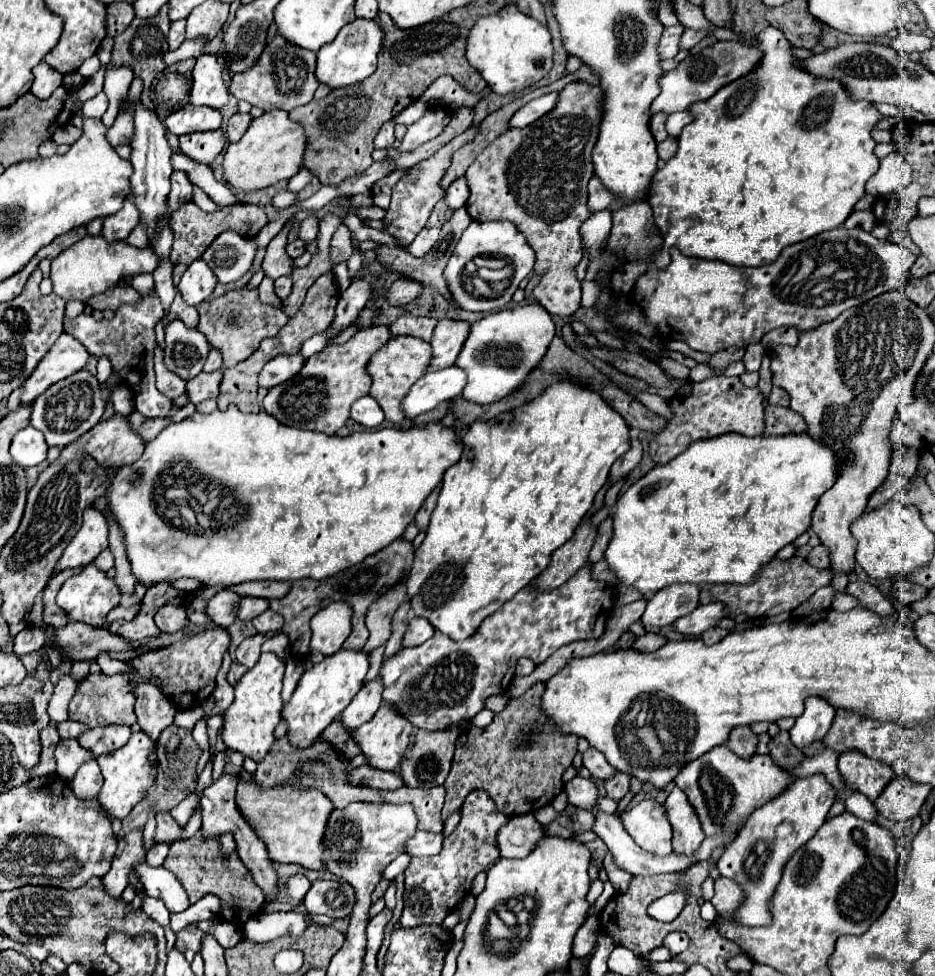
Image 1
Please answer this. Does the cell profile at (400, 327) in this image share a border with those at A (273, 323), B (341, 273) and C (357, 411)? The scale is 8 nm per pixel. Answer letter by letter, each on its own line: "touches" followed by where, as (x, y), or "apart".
A: apart
B: apart
C: apart

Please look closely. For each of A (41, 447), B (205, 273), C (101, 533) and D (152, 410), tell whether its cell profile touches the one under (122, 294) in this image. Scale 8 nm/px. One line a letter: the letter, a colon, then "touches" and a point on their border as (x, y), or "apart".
A: apart
B: apart
C: apart
D: touches (128, 302)

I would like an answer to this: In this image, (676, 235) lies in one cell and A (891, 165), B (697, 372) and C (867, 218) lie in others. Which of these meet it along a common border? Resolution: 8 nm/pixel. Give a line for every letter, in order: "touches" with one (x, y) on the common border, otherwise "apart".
A: touches (871, 176)
B: apart
C: touches (847, 217)

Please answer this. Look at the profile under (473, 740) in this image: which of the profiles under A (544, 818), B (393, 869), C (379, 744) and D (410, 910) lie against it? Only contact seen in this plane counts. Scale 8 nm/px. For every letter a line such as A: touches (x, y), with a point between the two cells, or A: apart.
A: touches (541, 807)
B: apart
C: apart
D: touches (489, 797)

